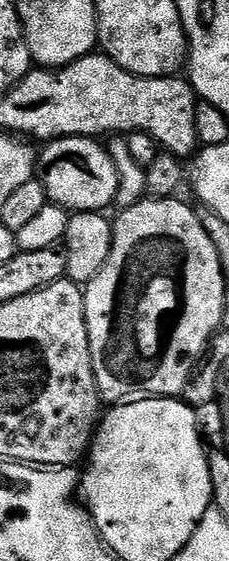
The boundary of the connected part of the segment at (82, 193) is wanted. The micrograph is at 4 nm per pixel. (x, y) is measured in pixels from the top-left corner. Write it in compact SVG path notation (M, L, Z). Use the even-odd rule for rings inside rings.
M96 138L55 139L39 151L39 178L50 204L64 207L70 213L100 211L113 207L117 201L119 173L108 150Z

